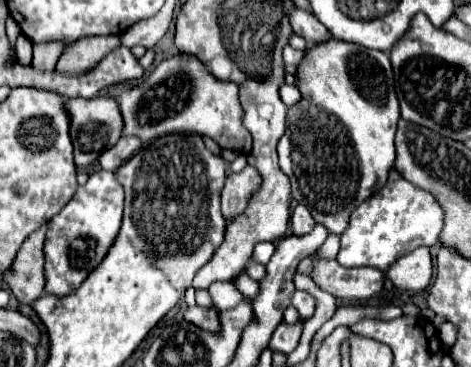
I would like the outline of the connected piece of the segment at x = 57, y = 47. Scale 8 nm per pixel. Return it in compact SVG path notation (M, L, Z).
M38 43L34 45L34 59L32 65L38 69L50 69L56 65L62 53L62 43Z

